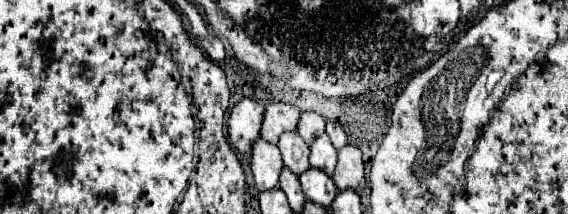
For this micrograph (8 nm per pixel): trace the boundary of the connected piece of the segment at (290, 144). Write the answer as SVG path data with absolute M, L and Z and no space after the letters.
M297 131L283 133L277 147L281 149L283 163L287 163L287 167L295 175L301 175L303 171L309 169L309 145L301 139Z

